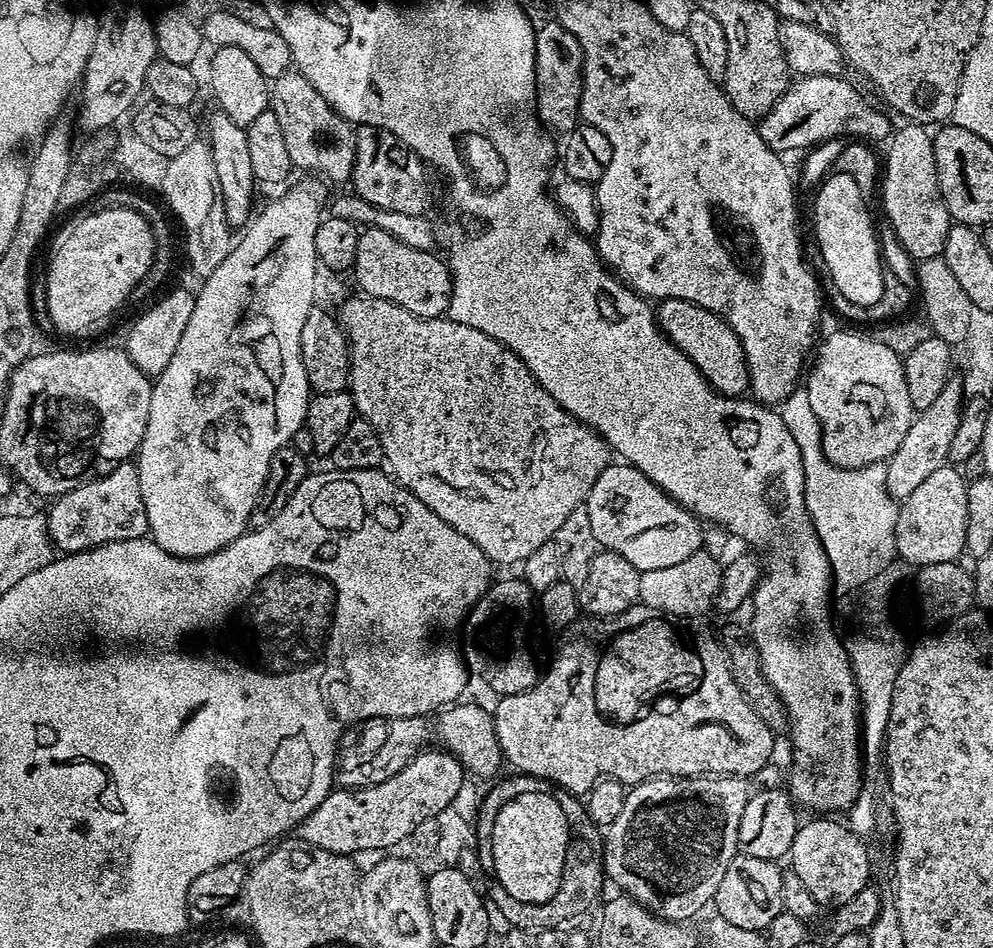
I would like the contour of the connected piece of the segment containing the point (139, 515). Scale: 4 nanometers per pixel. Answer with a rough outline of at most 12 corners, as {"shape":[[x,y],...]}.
{"shape":[[136,465],[46,512],[64,554],[149,535]]}

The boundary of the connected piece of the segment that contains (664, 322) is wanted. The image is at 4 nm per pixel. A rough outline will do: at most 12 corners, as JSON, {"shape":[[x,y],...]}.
{"shape":[[659,301],[664,335],[717,392],[749,391],[744,347],[721,316]]}

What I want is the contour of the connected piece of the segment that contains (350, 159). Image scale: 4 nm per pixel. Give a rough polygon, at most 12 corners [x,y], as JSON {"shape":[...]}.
{"shape":[[299,71],[267,81],[293,169],[351,181],[353,129]]}

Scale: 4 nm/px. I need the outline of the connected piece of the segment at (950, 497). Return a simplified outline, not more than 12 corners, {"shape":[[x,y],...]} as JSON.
{"shape":[[934,470],[899,505],[905,565],[959,561],[968,480]]}

